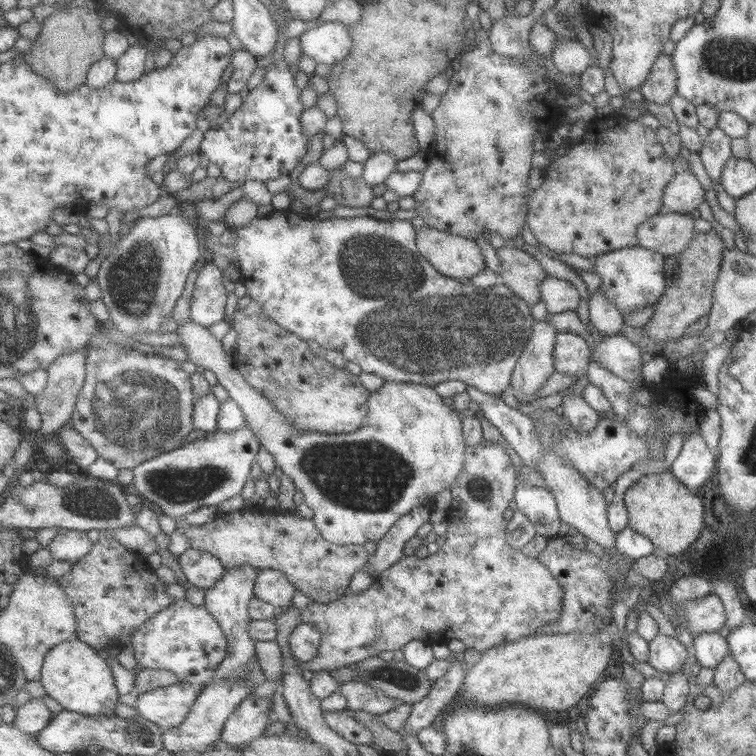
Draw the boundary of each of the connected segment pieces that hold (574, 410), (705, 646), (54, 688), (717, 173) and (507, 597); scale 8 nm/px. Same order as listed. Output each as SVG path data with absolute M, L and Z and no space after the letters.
M564 393L560 410L566 422L576 428L580 434L596 428L601 416L584 400L582 395Z
M720 631L696 634L694 639L695 645L692 653L704 668L715 669L729 653L727 640Z
M80 638L63 642L47 654L42 683L49 696L72 712L86 716L118 715L122 696L113 666L100 656L96 647Z
M718 126L709 130L699 150L699 156L711 180L721 183L726 163L733 157L731 138Z
M485 439L482 440L482 444L478 446L469 447L468 453L466 453L465 471L461 472L461 479L458 480L458 483L454 485L451 491L453 492L454 498L453 505L449 510L448 521L450 522L450 530L445 544L440 547L440 550L436 554L432 554L427 558L406 556L403 560L394 564L392 568L386 570L382 575L373 578L372 584L366 591L360 594L354 594L352 597L344 596L331 603L315 601L303 609L305 622L317 624L322 629L322 632L325 632L325 638L323 639L319 657L316 660L310 660L310 662L302 662L300 668L304 670L309 669L314 673L338 670L339 668L352 666L358 662L364 662L369 658L374 658L382 654L382 652L386 652L386 650L392 652L404 650L407 644L410 644L410 642L416 639L433 645L448 643L452 638L457 638L463 641L468 649L477 648L484 652L489 648L504 643L513 643L522 637L534 635L538 630L541 630L543 626L548 626L560 618L565 595L560 581L555 578L554 574L550 573L550 570L548 570L540 560L526 556L520 549L514 548L506 542L506 518L504 518L504 512L506 512L506 508L510 506L510 500L514 498L514 492L516 492L516 470L514 470L512 460L510 460L508 454L504 452L504 448L502 448L500 444L496 444L496 442L488 442L488 440Z

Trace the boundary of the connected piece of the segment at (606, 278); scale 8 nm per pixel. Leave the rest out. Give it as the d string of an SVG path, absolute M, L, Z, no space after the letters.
M639 244L633 247L624 247L606 252L595 258L595 268L590 272L595 272L602 279L599 289L609 298L609 302L623 314L634 312L636 308L644 306L654 306L657 300L666 290L666 257L654 252L649 248L644 248Z

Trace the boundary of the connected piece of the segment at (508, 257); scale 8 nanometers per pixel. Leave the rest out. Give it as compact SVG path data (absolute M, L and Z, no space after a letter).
M516 247L498 249L497 255L501 264L500 281L530 306L540 302L541 284L549 275L535 255Z

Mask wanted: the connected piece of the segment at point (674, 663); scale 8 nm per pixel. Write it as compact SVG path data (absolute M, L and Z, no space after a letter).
M658 633L658 636L649 642L647 663L660 672L672 674L681 670L690 654L691 652L676 637Z

